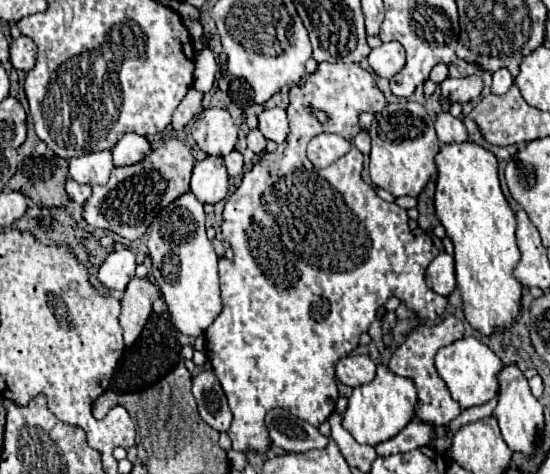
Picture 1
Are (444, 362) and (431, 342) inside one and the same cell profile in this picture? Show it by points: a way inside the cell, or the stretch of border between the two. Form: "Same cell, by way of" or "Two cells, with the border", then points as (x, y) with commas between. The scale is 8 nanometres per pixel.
Two cells, with the border (449, 390), (446, 389), (445, 382), (442, 381), (435, 368), (434, 359), (441, 348), (449, 346), (449, 344), (461, 340), (461, 338)

